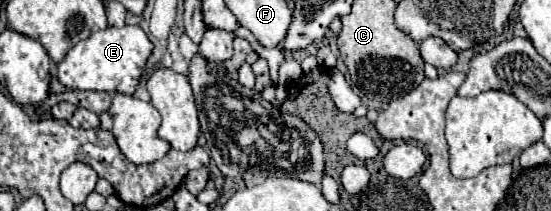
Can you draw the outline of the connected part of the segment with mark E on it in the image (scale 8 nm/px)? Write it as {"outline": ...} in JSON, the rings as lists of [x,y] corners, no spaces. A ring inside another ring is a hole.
{"outline":[[[109,26],[105,30],[91,34],[87,40],[81,40],[65,54],[65,58],[57,64],[57,80],[67,88],[133,94],[135,80],[143,74],[151,50],[153,44],[149,42],[141,26]]]}

